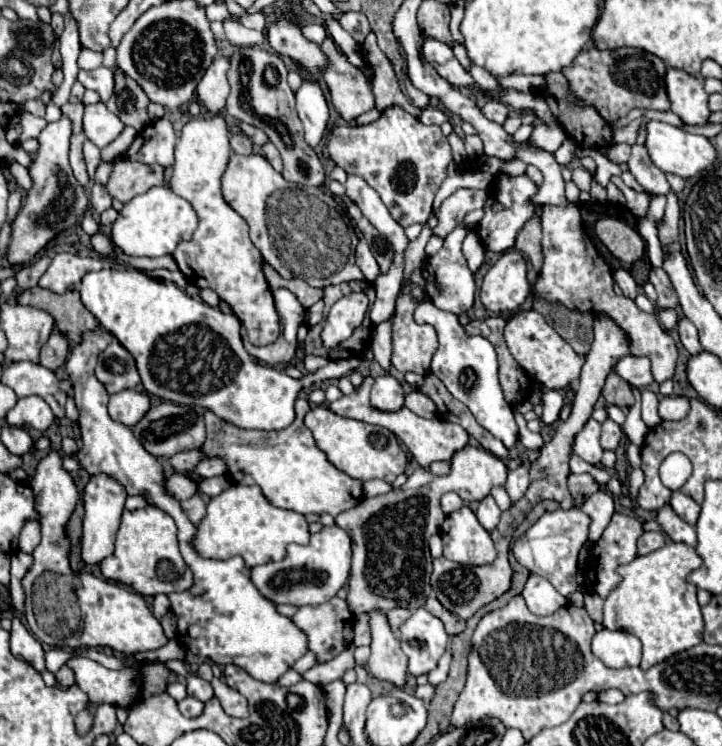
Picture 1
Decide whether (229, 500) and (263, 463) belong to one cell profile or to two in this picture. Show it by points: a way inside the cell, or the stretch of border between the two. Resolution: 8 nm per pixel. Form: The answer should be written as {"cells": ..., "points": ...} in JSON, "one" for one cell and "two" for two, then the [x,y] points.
{"cells":"two","points":[[233,484],[258,485],[272,505],[307,516]]}

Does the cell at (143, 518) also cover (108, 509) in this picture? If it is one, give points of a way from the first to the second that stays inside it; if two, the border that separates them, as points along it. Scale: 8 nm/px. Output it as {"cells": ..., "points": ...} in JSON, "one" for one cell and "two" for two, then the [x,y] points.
{"cells":"two","points":[[97,568],[106,557],[111,557],[112,553],[114,553],[117,532],[119,531],[121,518],[125,510]]}

